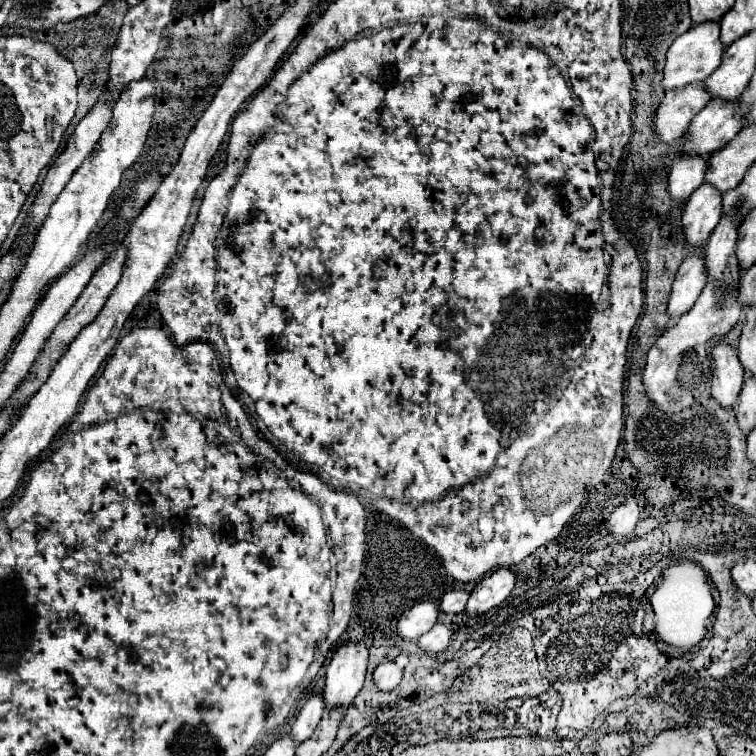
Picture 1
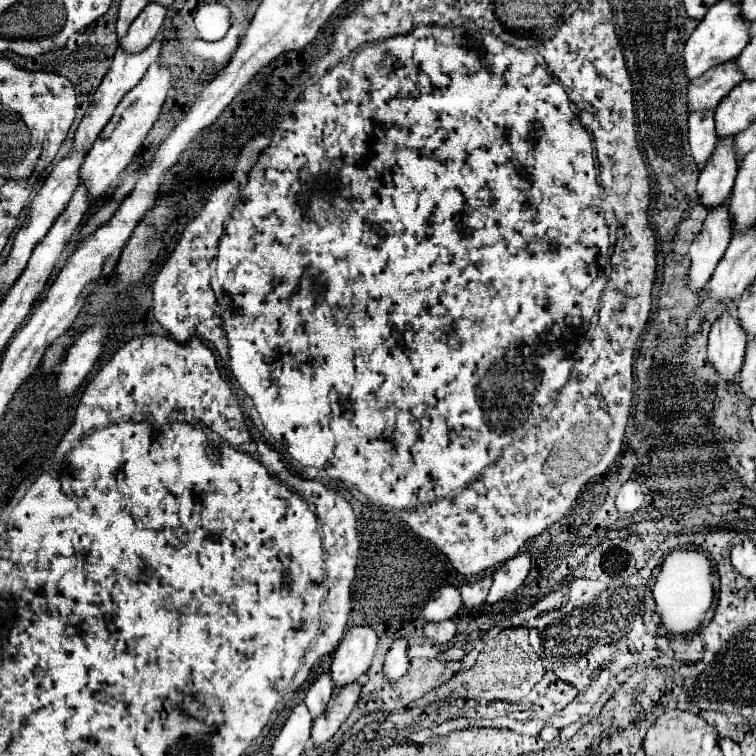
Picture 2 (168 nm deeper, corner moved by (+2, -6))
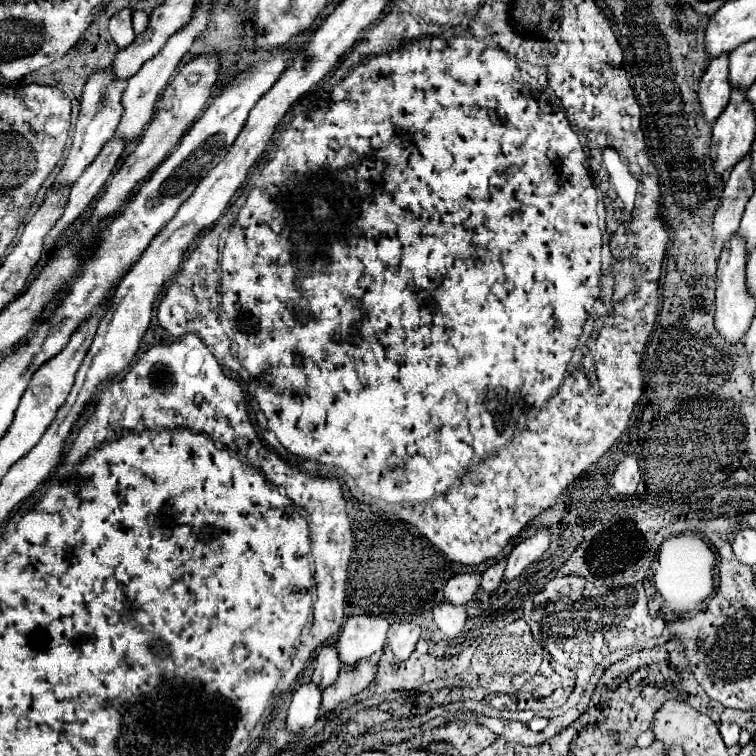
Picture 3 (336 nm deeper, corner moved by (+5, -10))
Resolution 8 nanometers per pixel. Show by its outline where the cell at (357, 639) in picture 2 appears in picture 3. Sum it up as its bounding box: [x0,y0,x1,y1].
[336,615,388,667]

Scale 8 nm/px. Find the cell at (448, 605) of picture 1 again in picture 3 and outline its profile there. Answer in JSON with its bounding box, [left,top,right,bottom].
[480,559,506,593]

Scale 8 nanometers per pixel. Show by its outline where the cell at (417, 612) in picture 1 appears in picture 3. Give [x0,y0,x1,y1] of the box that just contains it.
[442,573,480,605]

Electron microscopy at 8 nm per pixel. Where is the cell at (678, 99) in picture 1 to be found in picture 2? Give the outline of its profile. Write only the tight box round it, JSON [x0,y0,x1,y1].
[687,61,745,111]

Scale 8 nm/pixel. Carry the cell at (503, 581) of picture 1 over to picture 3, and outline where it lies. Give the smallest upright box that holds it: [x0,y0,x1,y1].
[502,529,550,583]

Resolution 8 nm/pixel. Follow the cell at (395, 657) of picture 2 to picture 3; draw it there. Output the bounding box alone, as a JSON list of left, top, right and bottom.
[386,623,420,663]

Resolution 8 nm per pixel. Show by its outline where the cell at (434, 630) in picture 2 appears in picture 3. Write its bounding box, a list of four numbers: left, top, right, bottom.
[434,603,466,637]

